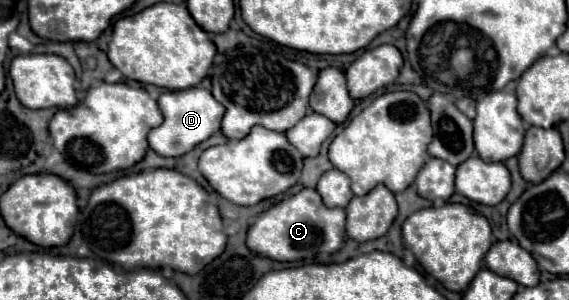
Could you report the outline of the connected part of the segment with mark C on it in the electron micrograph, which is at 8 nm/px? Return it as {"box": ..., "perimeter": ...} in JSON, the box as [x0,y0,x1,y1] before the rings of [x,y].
{"box":[248,190,344,262],"perimeter":[[[302,190],[268,208],[248,230],[248,248],[278,262],[314,258],[318,252],[336,252],[344,244],[344,208],[326,208],[316,190]]]}

